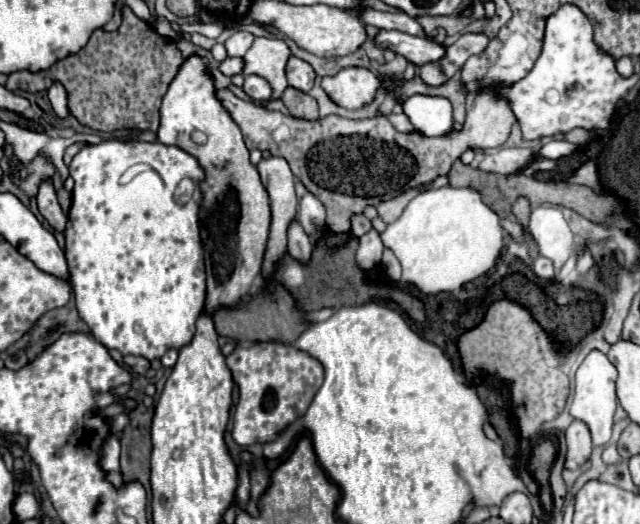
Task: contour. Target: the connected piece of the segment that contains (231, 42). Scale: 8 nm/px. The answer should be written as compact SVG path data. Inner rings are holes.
M238 30L234 32L228 40L226 40L226 50L228 50L228 56L238 56L242 58L246 54L246 50L252 46L254 42L254 36L250 32L244 32L244 30Z

